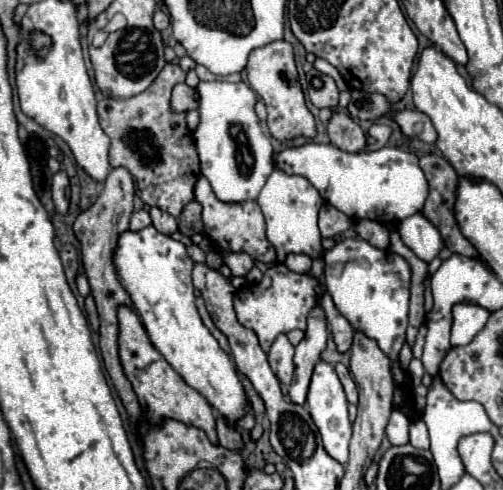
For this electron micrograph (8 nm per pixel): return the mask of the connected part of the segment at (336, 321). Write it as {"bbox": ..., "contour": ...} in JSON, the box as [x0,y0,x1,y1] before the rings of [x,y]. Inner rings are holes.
{"bbox":[319,292,355,352],"contour":[[[323,292],[321,298],[319,298],[325,314],[327,314],[327,322],[331,326],[331,332],[333,332],[333,340],[337,344],[337,350],[339,352],[347,352],[351,348],[351,342],[353,342],[353,334],[355,330],[351,328],[351,324],[339,314],[339,310],[335,308],[329,292]]]}

